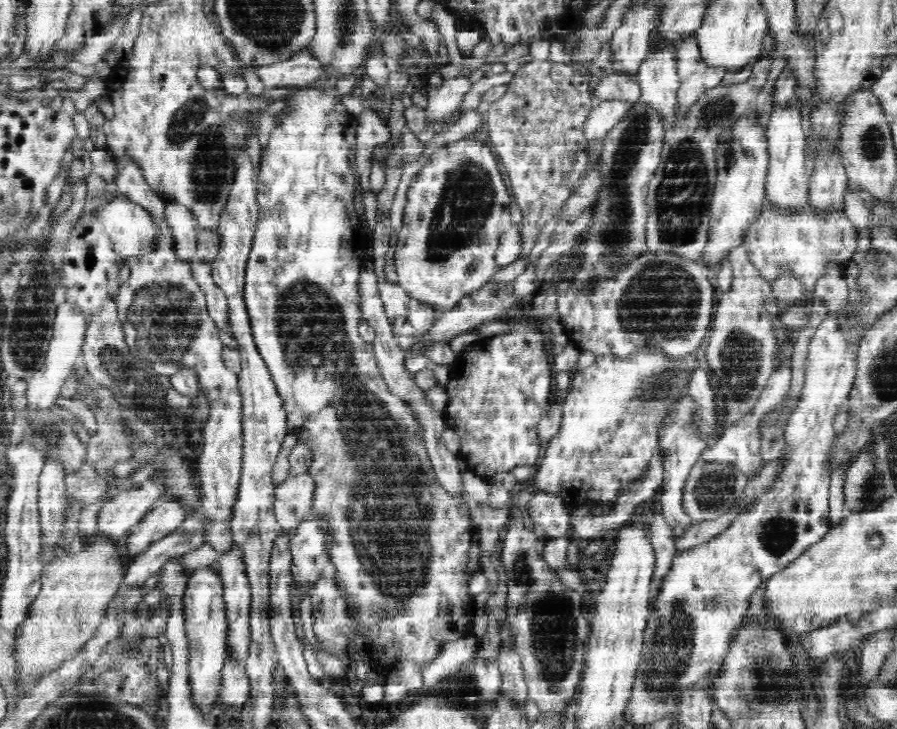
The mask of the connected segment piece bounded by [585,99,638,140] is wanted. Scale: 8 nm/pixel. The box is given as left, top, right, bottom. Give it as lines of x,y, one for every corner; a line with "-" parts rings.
620,99
604,100
592,109
585,126
585,135
588,140
603,138
611,128
614,128
631,110
638,101

